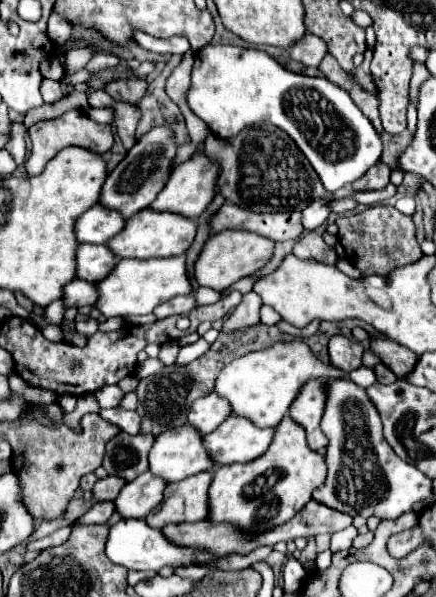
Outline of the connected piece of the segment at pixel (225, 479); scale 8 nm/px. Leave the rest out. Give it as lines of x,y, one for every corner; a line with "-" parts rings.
285,415
275,429
275,437
265,455
253,463
233,463
233,467
219,467
209,489
209,507
213,521
229,521
247,531
267,531
287,523
317,489
327,475
325,457
309,449
305,429

